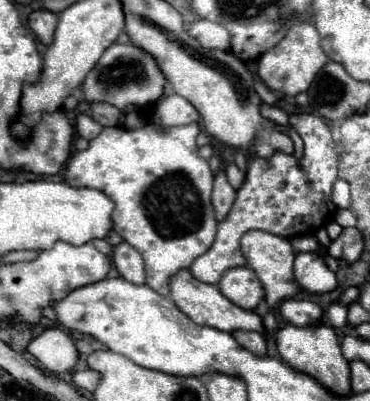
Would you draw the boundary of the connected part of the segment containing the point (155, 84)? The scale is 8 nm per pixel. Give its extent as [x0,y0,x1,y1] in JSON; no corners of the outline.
[83,43,165,111]

